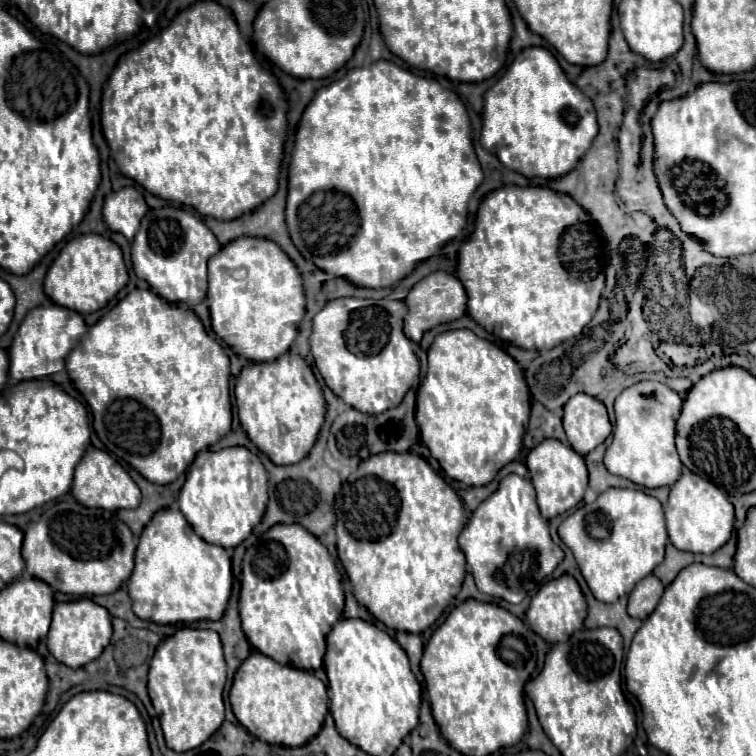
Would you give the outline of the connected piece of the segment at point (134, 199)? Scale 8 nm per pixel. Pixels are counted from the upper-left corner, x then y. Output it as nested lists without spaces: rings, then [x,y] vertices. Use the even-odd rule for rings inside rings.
[[[122,188],[106,196],[102,212],[110,230],[120,232],[132,240],[140,228],[142,216],[148,212],[148,206],[136,188]]]

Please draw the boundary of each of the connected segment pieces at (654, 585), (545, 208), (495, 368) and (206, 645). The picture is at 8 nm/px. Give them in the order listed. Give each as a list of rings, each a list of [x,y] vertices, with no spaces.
[[[654,574],[646,576],[636,584],[636,588],[628,598],[628,614],[640,620],[648,618],[654,612],[656,604],[660,602],[662,594],[664,594],[664,584]]]
[[[504,186],[490,192],[476,214],[476,230],[458,252],[458,280],[468,292],[468,314],[490,334],[524,350],[550,350],[582,334],[604,290],[606,242],[598,224],[568,194],[550,188]]]
[[[448,330],[434,338],[428,350],[428,374],[418,388],[416,422],[420,426],[422,442],[440,462],[448,478],[466,486],[490,484],[502,466],[518,458],[523,448],[531,405],[524,372],[499,344],[478,338],[472,330]]]
[[[182,628],[174,636],[162,640],[160,648],[156,648],[156,656],[150,662],[148,672],[148,694],[150,700],[158,712],[164,738],[168,748],[174,752],[188,752],[204,744],[224,722],[224,692],[226,684],[226,662],[220,648],[220,636],[212,630],[194,630],[194,628]]]

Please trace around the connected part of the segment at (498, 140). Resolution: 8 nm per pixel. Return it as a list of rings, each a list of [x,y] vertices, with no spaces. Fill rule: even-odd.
[[[526,48],[514,58],[504,76],[484,94],[482,120],[482,146],[526,178],[568,174],[598,134],[592,100],[566,78],[546,48]]]

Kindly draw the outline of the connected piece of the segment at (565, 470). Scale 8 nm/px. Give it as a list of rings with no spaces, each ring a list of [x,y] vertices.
[[[548,438],[536,448],[532,448],[526,458],[526,466],[530,470],[530,480],[538,494],[540,512],[546,520],[552,520],[554,516],[574,508],[582,500],[584,490],[588,488],[588,470],[584,458],[576,454],[568,444],[562,444],[560,440]]]

